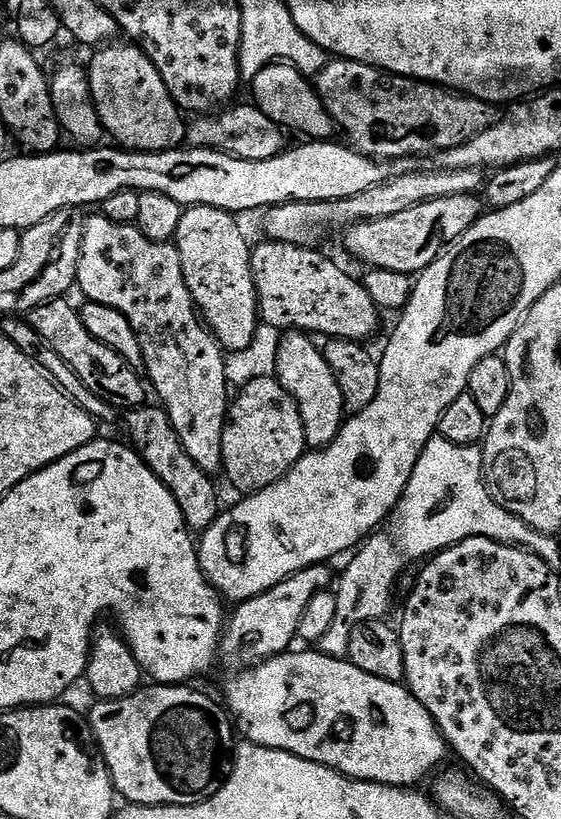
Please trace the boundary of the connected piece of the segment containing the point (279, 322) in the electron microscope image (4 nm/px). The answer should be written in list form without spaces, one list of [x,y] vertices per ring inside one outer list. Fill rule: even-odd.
[[[267,238],[252,248],[252,277],[265,325],[334,340],[368,342],[380,328],[381,309],[366,294],[363,283],[343,272],[315,247]],[[317,332],[317,333],[316,333]],[[320,335],[320,336],[319,336]]]

